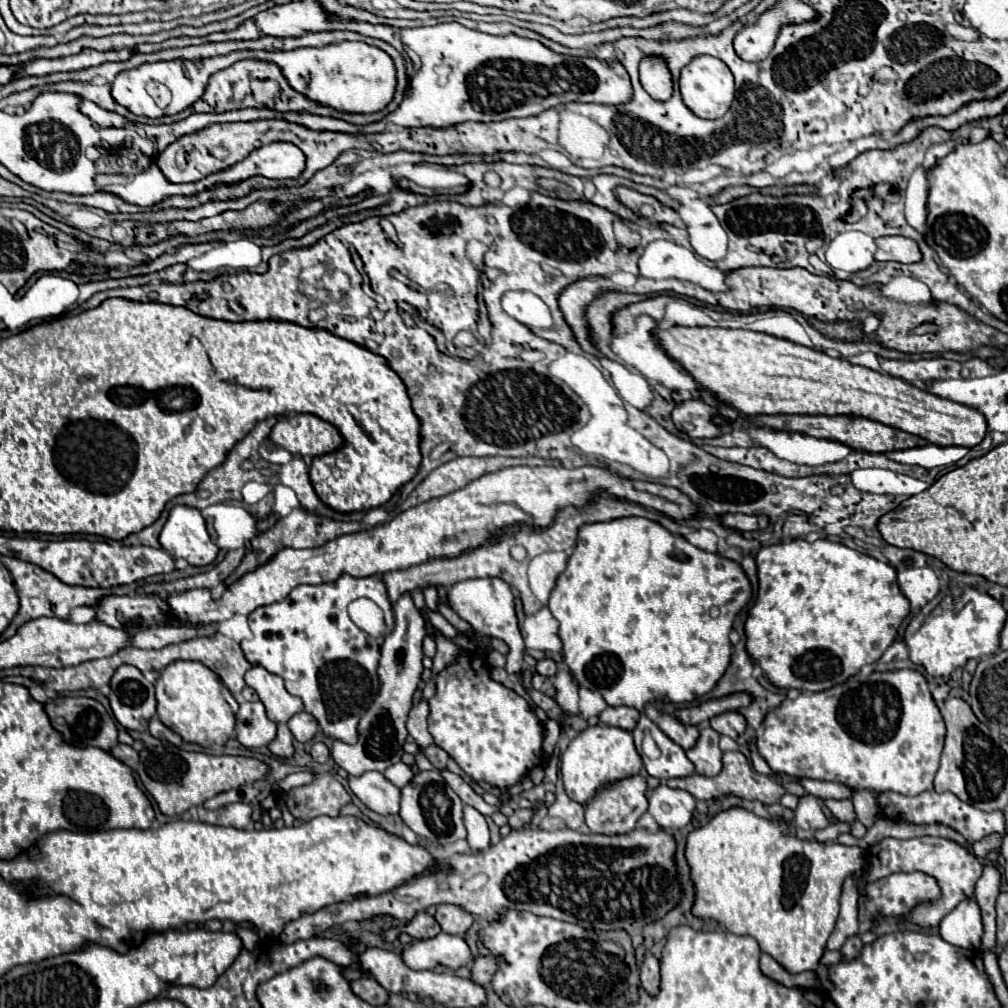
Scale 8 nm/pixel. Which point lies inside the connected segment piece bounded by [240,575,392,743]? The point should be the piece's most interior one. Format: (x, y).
(308, 639)

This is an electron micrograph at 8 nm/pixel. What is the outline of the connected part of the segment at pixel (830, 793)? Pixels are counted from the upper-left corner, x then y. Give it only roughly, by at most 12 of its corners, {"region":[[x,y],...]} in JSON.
{"region":[[798,779],[818,799],[846,799],[852,789],[840,783]]}

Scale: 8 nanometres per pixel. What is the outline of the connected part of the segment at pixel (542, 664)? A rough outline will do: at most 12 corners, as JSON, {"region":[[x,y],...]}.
{"region":[[552,659],[536,663],[536,673],[542,677],[556,675],[556,663]]}

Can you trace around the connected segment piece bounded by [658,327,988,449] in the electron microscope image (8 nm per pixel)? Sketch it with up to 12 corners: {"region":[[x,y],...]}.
{"region":[[766,333],[660,345],[744,415],[852,415],[976,447],[984,415]]}

